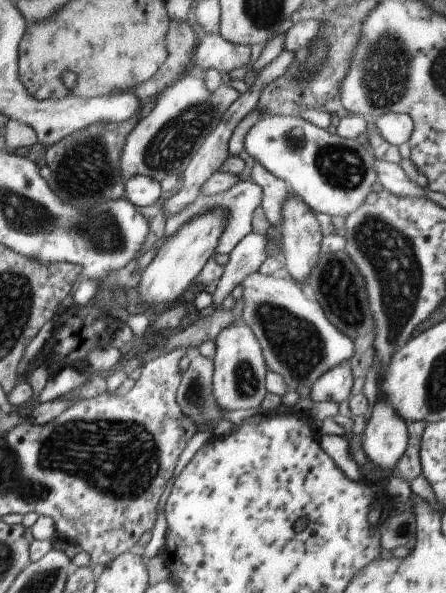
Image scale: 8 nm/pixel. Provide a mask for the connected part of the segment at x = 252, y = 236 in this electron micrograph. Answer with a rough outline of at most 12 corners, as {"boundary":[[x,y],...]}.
{"boundary":[[249,232],[230,253],[213,309],[267,258],[266,234]]}

